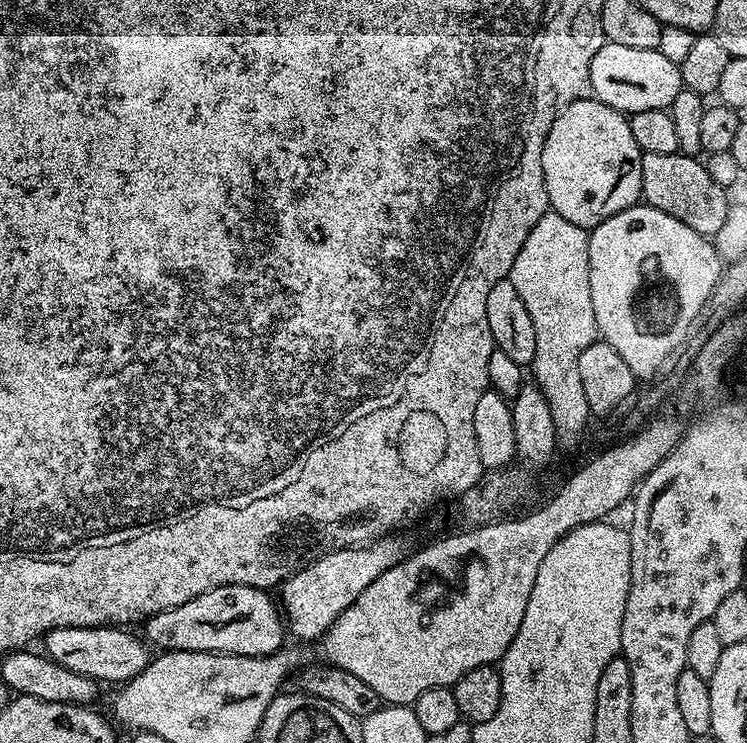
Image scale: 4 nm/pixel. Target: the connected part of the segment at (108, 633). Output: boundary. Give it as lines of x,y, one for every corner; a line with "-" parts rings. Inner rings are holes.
124,626
55,628
43,637
42,645
43,651
51,660
58,662
58,666
66,666
66,670
74,670
74,674
86,674
86,678
104,686
119,686
142,674
148,665
149,645
137,633
136,636

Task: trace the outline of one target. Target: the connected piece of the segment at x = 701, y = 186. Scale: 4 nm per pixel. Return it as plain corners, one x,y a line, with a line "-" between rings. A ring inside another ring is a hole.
680,152
674,154
642,155
642,190
643,203
652,208
662,210
662,214
670,214
670,218
678,218
690,230
699,236
715,238
718,230
726,221
730,207
729,193
705,170
703,163
697,157
685,156

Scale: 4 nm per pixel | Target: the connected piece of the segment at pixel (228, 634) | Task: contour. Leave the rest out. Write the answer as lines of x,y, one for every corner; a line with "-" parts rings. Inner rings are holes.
231,584
206,590
182,606
162,610
143,621
142,636
153,649
165,652
221,652
239,656
269,656
285,647
286,620
273,593
263,588

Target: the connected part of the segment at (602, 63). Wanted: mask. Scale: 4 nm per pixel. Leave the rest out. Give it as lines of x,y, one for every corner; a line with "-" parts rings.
605,43
590,62
592,96
606,106
631,114
642,110
667,110
684,88
680,66
669,62
656,50
633,50
627,46

